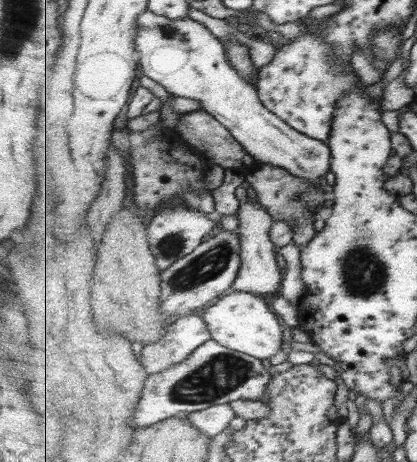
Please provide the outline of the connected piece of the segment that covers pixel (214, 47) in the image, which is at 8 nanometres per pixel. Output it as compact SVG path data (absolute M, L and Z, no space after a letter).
M148 8L139 16L138 22L138 36L134 38L134 41L139 49L142 74L164 87L176 98L198 100L203 109L219 119L219 122L222 122L234 134L255 164L267 163L290 170L314 185L319 185L319 178L331 171L332 150L329 143L295 130L290 123L286 123L279 118L278 114L271 112L263 104L256 86L247 82L239 71L234 69L226 53L226 46L205 24L189 17L168 19L163 15L155 14Z

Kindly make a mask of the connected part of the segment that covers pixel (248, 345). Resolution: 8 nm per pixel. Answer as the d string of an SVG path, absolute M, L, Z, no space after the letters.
M231 292L220 297L208 309L201 312L204 321L212 335L212 340L227 348L254 356L258 359L268 359L281 350L283 328L279 318L269 304L257 294L249 292Z

